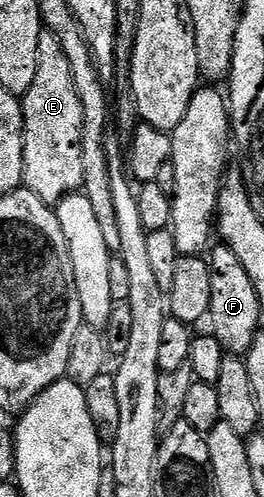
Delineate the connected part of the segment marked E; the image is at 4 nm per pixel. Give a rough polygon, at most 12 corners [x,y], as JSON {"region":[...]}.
{"region":[[39,34],[21,100],[24,187],[53,206],[85,183],[83,106]]}

